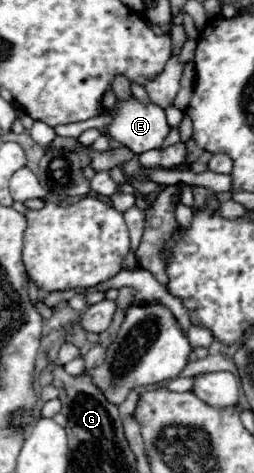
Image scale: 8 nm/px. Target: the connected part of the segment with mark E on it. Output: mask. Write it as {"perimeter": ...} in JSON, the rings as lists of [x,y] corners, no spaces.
{"perimeter":[[[113,88],[107,90],[107,94],[103,94],[101,100],[101,114],[111,114],[111,124],[107,126],[105,134],[115,138],[117,142],[121,142],[123,146],[131,148],[135,154],[147,152],[151,148],[159,148],[159,144],[165,140],[165,136],[169,134],[169,124],[165,120],[165,112],[163,108],[159,108],[157,104],[143,104],[137,98],[129,98],[129,100],[119,100],[113,92]]]}

